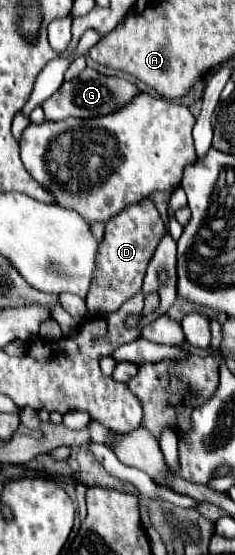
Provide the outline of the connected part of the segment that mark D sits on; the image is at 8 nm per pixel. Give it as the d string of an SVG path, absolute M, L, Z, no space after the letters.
M140 200L106 222L106 234L98 246L98 268L94 272L94 284L90 286L86 298L86 306L92 314L104 316L118 310L142 288L146 266L164 234L164 222L150 200Z

